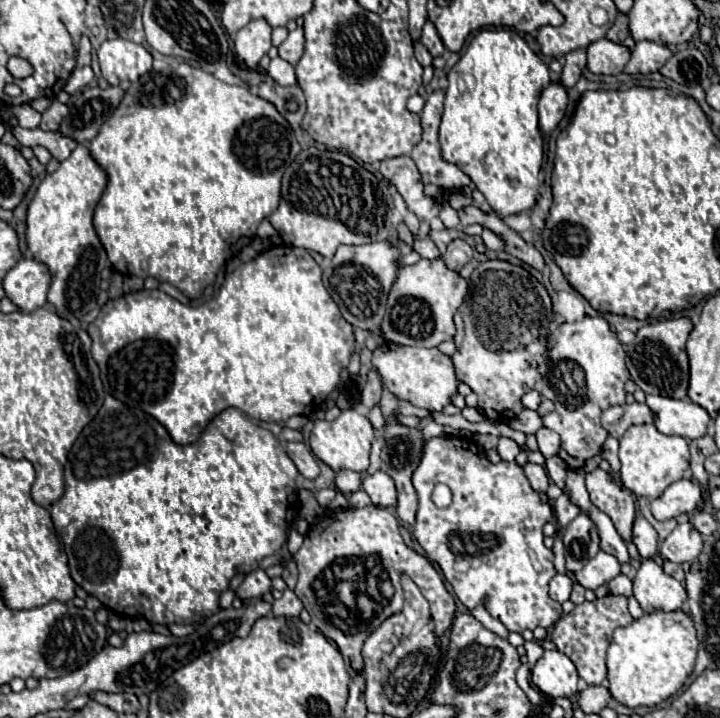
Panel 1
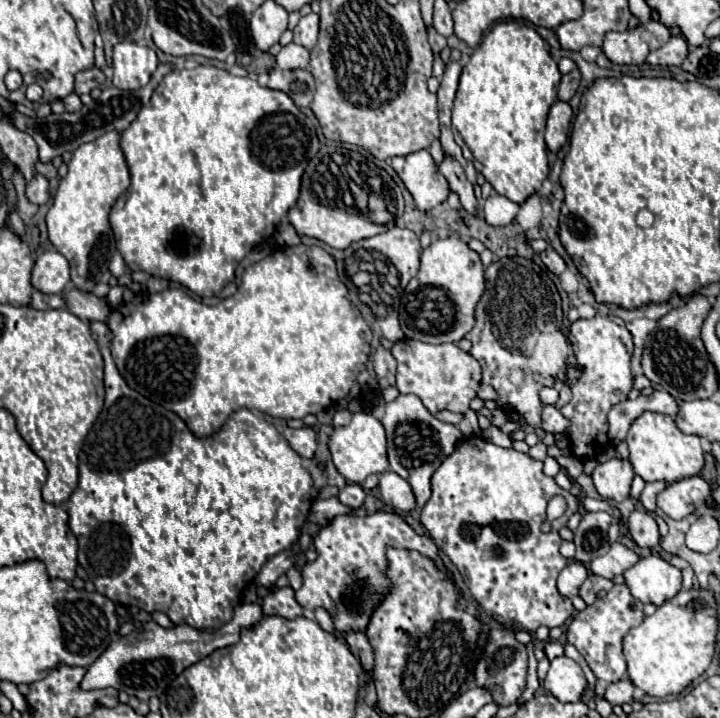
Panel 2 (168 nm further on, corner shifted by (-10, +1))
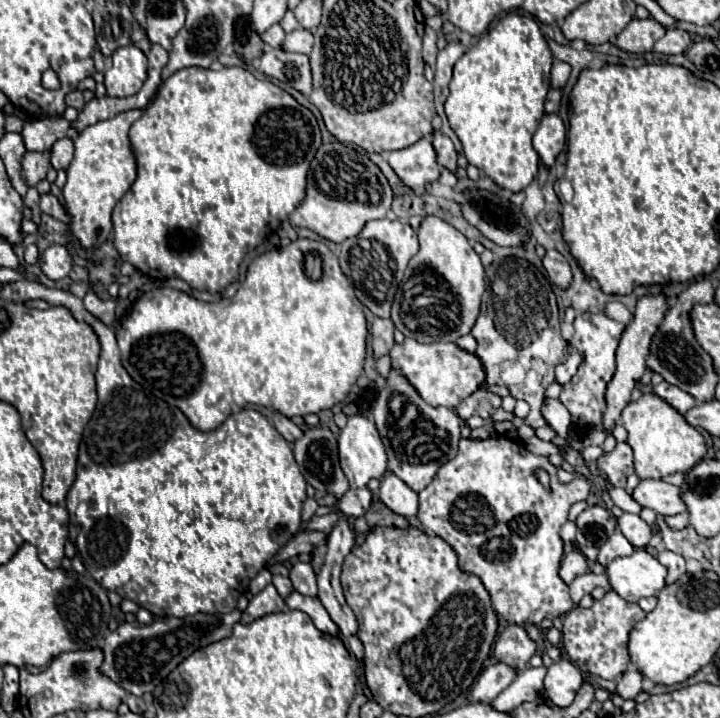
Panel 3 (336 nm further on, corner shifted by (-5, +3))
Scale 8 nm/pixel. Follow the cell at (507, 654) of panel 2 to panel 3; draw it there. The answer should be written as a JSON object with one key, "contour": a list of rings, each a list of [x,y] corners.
{"contour":[[[509,624],[505,630],[497,636],[493,646],[493,656],[511,666],[513,670],[525,670],[529,664],[529,658],[535,654],[535,642],[527,636],[523,626]]]}

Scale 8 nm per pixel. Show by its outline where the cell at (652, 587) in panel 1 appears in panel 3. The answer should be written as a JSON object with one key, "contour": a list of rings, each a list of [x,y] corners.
{"contour":[[[643,548],[631,556],[613,560],[605,570],[611,588],[627,602],[639,602],[639,598],[655,596],[665,588],[667,568]]]}

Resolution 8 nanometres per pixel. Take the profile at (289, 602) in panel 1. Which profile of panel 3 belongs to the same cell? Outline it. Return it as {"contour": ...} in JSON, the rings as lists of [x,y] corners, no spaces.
{"contour":[[[267,584],[245,609],[242,616],[242,623],[251,623],[265,614],[271,614],[271,612],[283,612],[287,610],[287,604],[285,600],[279,596],[279,592],[275,590],[273,584]]]}

